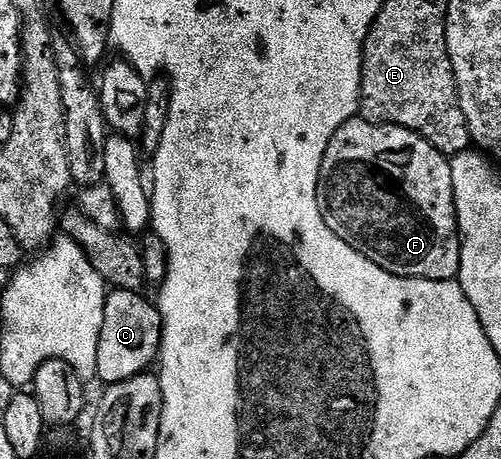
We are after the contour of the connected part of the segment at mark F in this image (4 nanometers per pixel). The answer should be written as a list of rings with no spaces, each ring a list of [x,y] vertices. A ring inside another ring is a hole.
[[[363,117],[346,121],[346,125],[342,125],[338,133],[334,133],[320,166],[320,180],[316,196],[318,197],[318,209],[322,213],[322,221],[326,221],[326,225],[330,225],[334,234],[342,237],[342,241],[346,241],[346,245],[358,249],[358,253],[362,253],[367,259],[374,261],[374,265],[386,269],[391,275],[400,275],[403,279],[455,280],[459,273],[460,263],[460,229],[459,221],[456,219],[454,182],[451,177],[449,160],[449,156],[434,149],[430,141],[426,141],[421,135],[405,127],[381,125]]]

